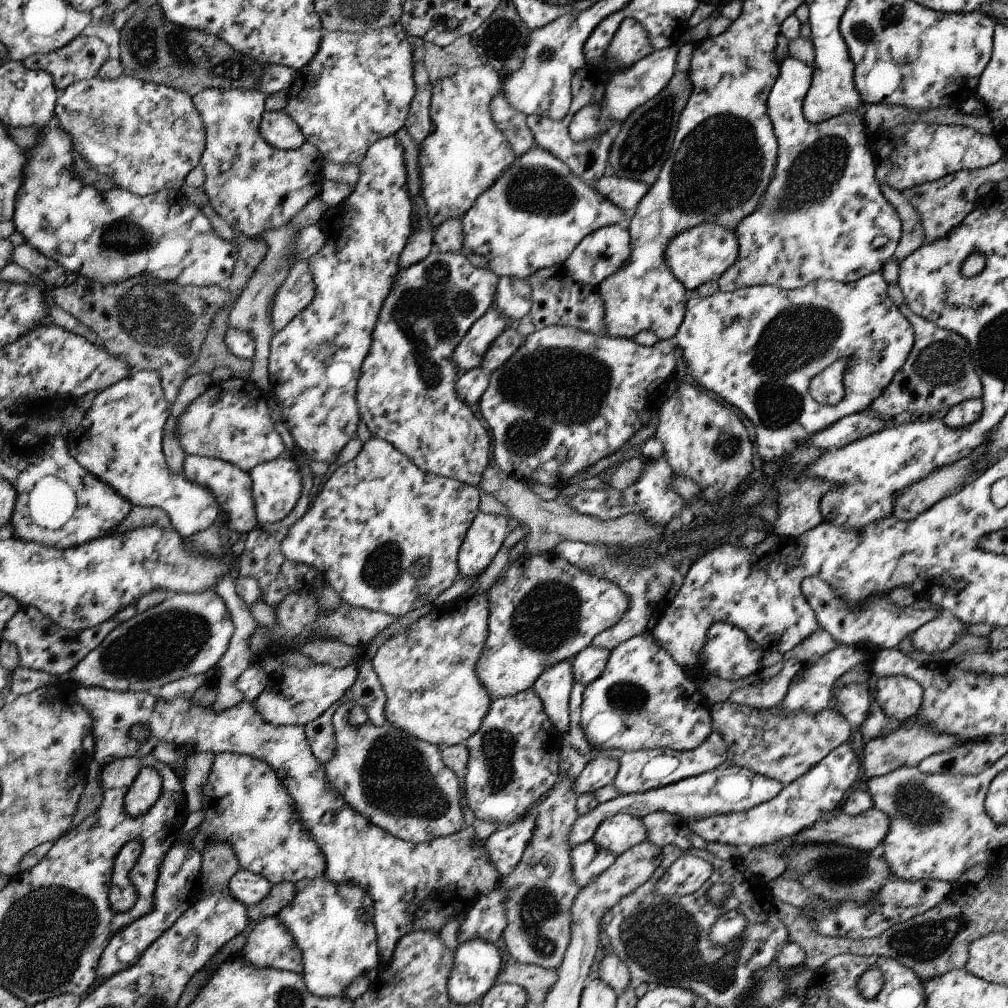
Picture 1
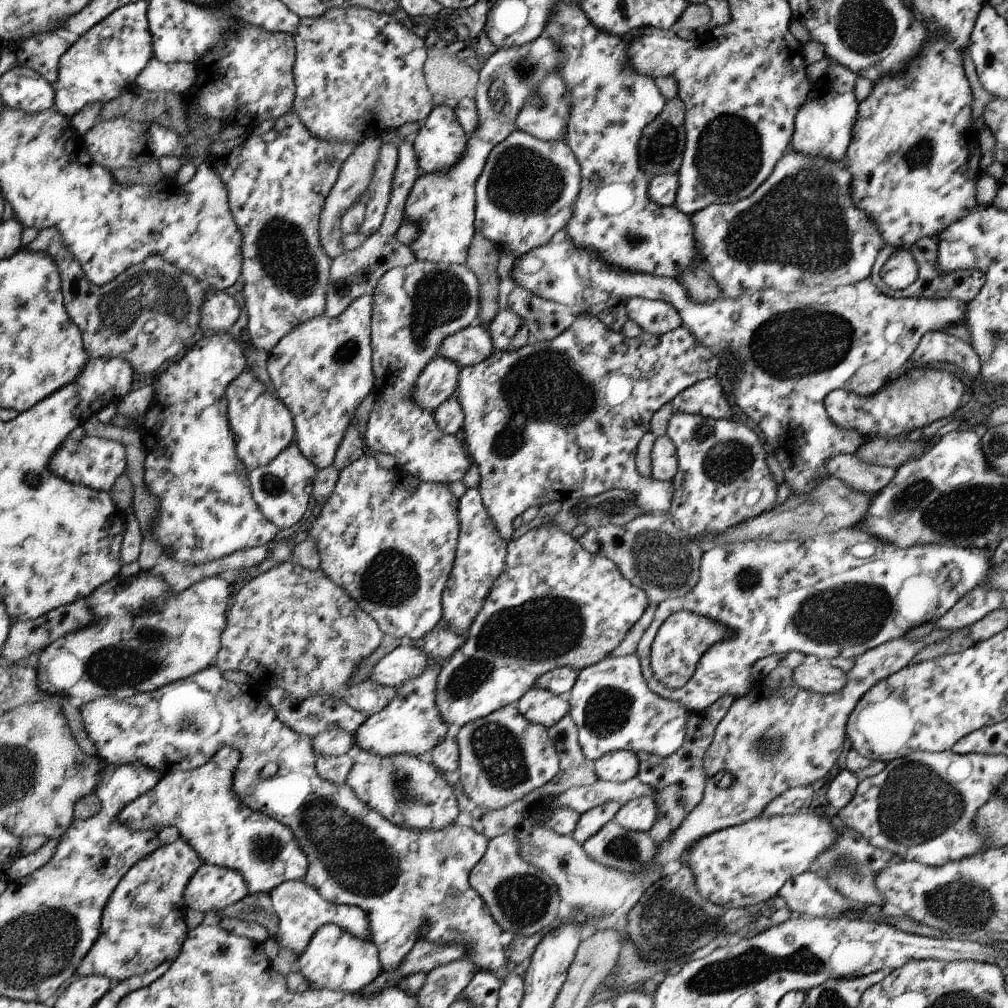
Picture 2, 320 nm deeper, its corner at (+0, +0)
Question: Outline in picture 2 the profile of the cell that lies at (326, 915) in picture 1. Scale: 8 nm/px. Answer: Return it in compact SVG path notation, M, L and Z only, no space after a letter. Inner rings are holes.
M302 880L284 882L274 888L270 894L274 911L279 918L277 933L272 938L276 940L280 948L293 950L298 957L306 952L312 936L326 924L336 924L360 940L366 941L371 936L371 921L368 920L368 916L362 908L327 902L320 896L318 890L305 884Z

